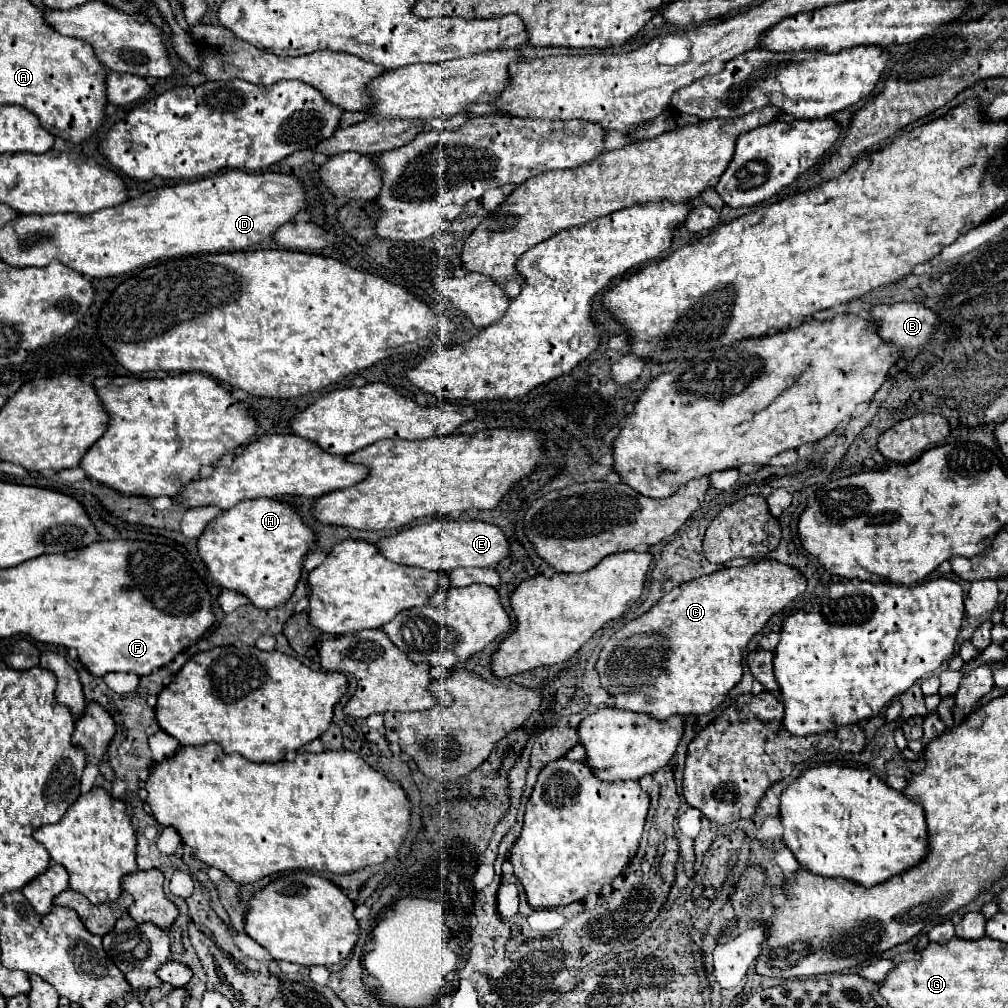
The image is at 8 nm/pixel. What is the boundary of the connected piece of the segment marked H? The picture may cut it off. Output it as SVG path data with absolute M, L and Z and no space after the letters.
M256 498L242 500L214 518L198 538L198 554L206 562L210 576L224 588L250 598L258 608L286 604L302 574L304 556L316 542L316 532L302 520L298 510L282 500Z

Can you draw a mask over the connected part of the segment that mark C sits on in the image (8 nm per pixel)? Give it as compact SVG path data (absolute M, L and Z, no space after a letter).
M748 560L742 566L728 566L714 574L700 576L664 594L646 614L620 628L602 648L596 662L602 688L614 698L620 710L644 712L654 718L670 718L674 714L708 714L718 708L726 694L742 678L742 650L748 646L766 622L778 614L788 602L806 590L806 576L790 564L776 560Z

